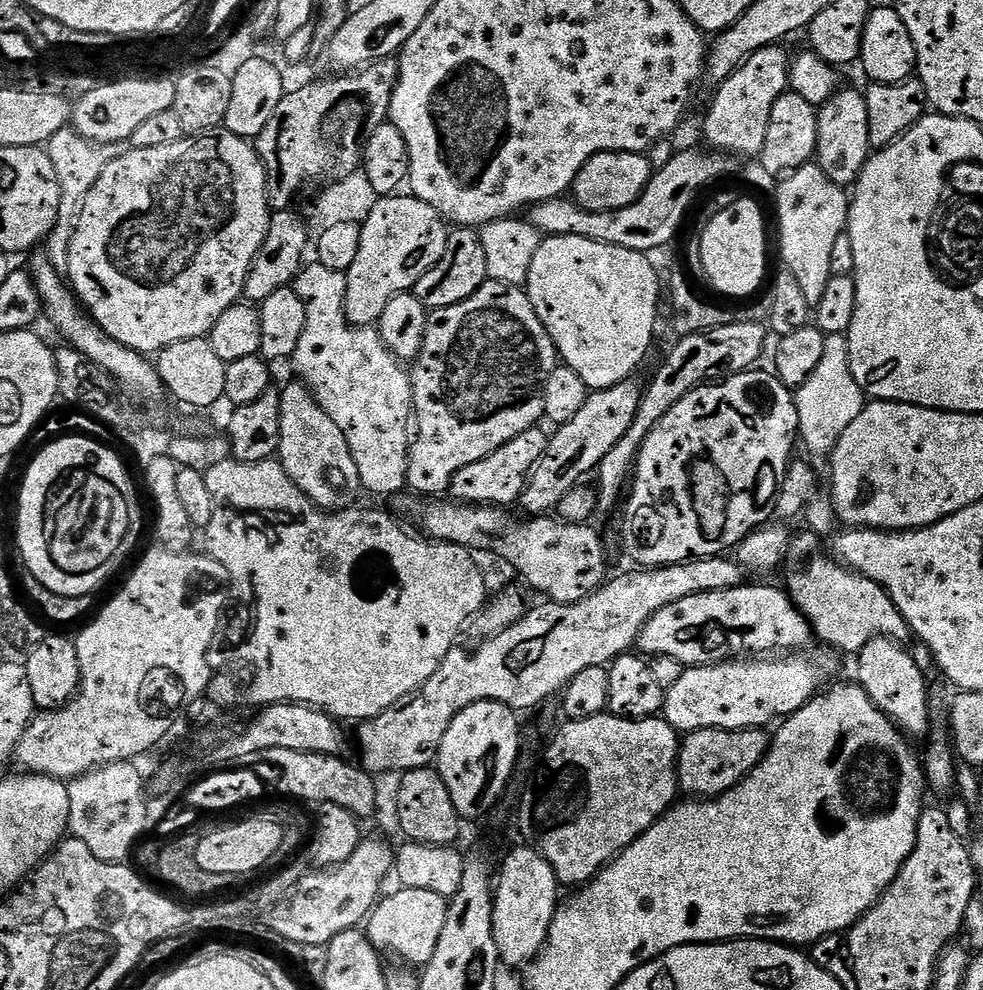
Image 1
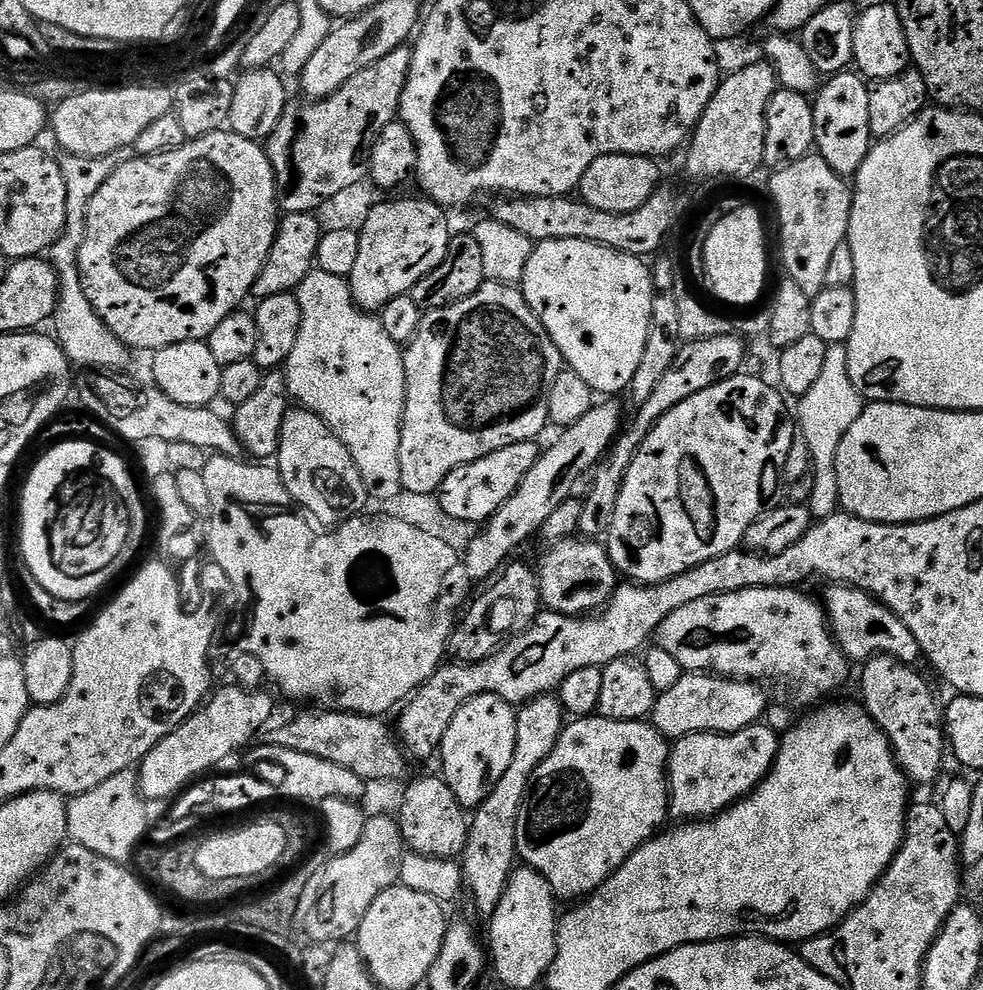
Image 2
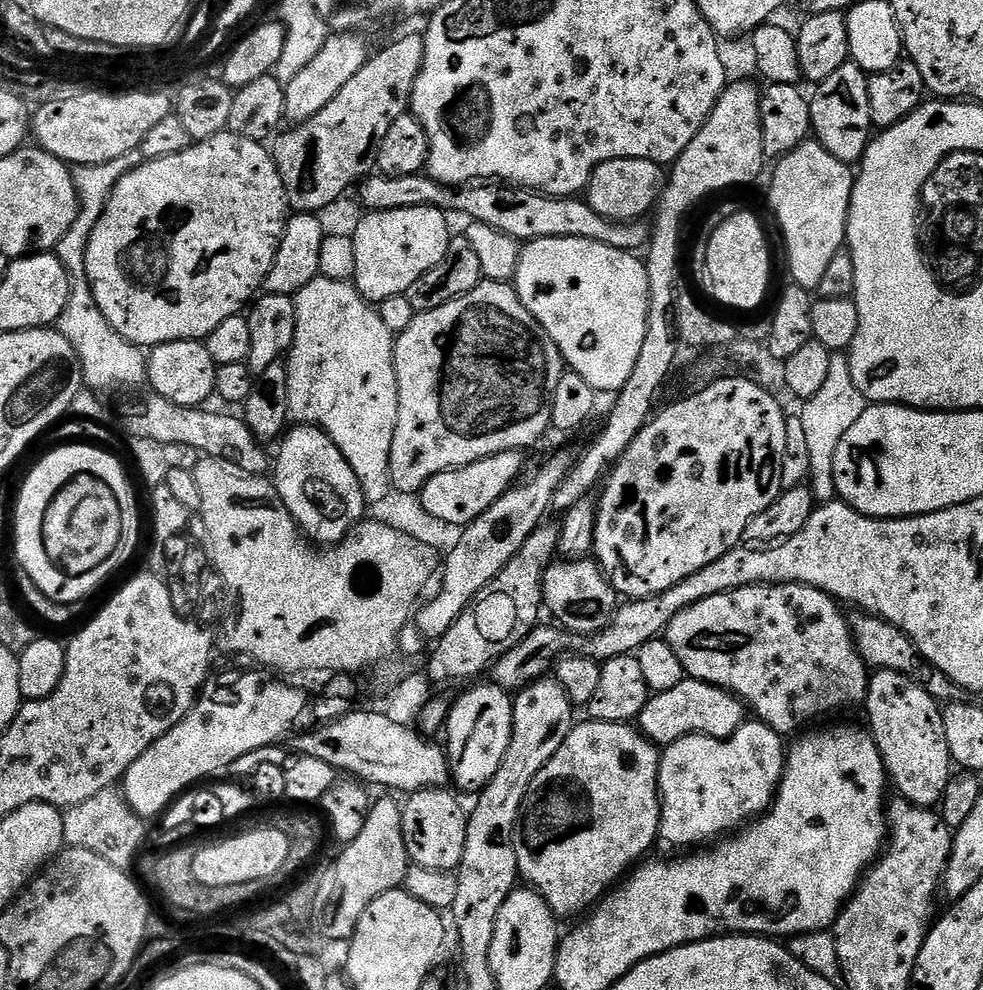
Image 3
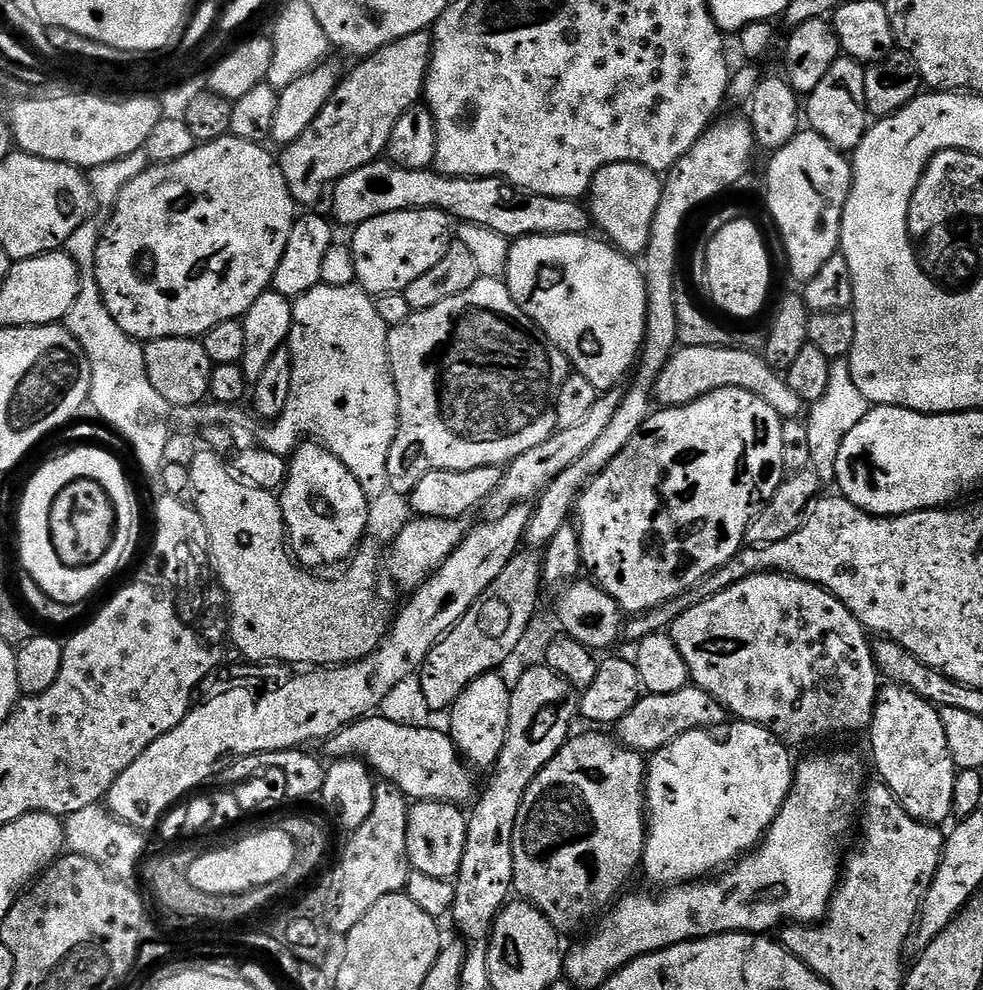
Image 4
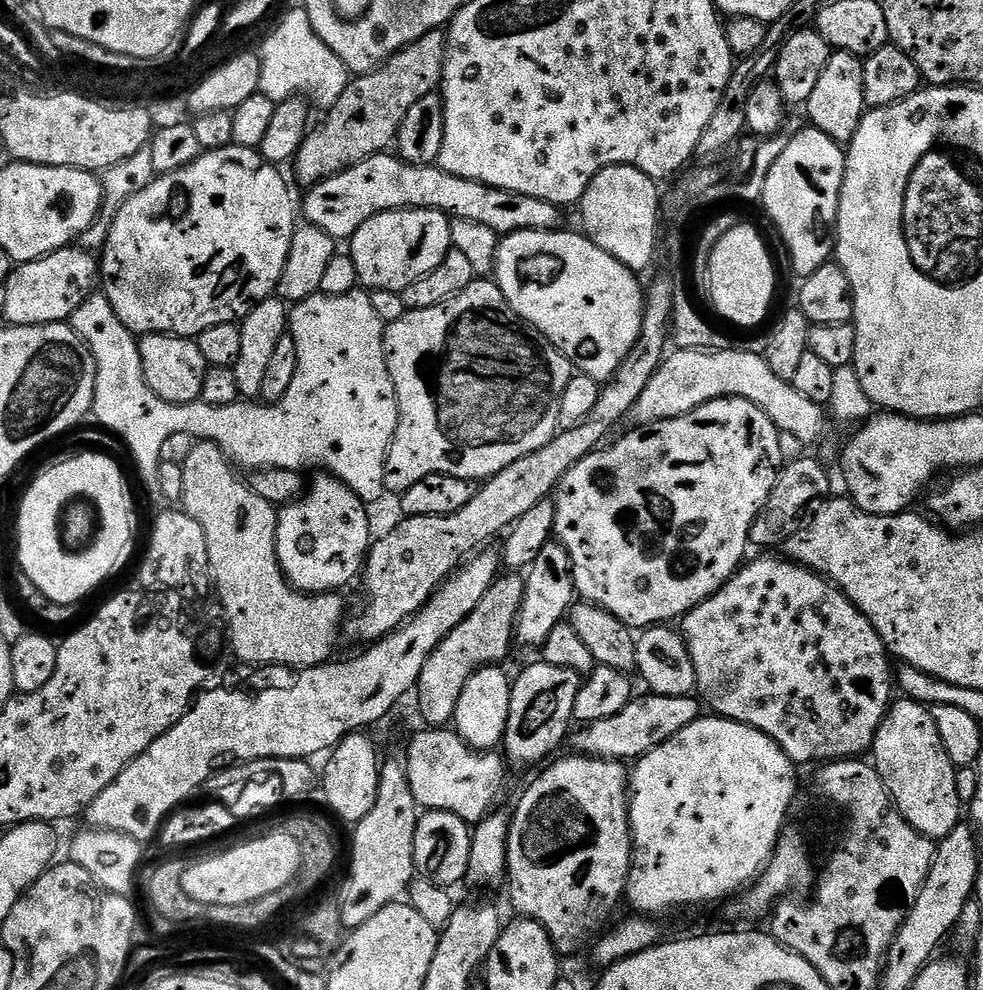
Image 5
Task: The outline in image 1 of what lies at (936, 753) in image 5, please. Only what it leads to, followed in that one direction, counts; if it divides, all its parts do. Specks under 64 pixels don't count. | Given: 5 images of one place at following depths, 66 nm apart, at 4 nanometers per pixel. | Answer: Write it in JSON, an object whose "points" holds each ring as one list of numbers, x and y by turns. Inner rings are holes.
{"points":[[877,638,866,642,862,650,855,653,856,676,861,688,866,690,870,702,882,710,896,723,897,728,909,738,929,735,934,713,928,709,928,684,920,664,907,652,903,643]]}

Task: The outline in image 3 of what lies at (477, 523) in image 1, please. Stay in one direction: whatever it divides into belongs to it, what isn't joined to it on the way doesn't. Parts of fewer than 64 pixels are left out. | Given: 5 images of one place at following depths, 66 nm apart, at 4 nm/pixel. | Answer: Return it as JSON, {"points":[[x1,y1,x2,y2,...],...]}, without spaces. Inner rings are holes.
{"points":[[595,559,554,562,544,572,544,608,547,615,549,612,557,620,553,621,569,634,577,632,580,638,587,638,595,632,601,632,612,620,612,615,615,614,617,607,618,593,608,583,608,579,604,577,604,572]]}

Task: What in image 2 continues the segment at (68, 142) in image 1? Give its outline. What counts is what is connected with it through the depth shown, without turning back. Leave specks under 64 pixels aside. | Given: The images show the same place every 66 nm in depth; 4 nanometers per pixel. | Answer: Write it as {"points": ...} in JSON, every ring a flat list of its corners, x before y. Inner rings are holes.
{"points":[[123,148,109,156,86,158,78,154,64,154,58,160,62,170,62,182,66,182,66,222,64,232,48,247,46,253,46,259,52,265,60,287,60,299,56,301,56,311,52,314,50,324,51,327,56,327,54,338,60,344,66,358,80,370,116,370,112,368,124,368,128,364,128,345,123,344,113,334,106,322,102,322,94,306,90,306,86,290,82,290,78,254,86,230,88,207,94,194,98,194,102,182,106,182,106,178,110,178,110,174,114,174,114,170,118,170,120,164,130,162,133,155,132,148]]}

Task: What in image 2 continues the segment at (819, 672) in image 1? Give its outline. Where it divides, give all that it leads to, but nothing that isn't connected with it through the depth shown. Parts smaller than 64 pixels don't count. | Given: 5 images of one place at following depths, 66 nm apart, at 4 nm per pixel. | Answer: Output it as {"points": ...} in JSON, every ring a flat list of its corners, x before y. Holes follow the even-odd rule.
{"points":[[685,674,680,677,678,686,657,695,650,723,672,742,695,732,737,732,757,723,767,713,770,699,760,688,763,687,759,683,739,678]]}

